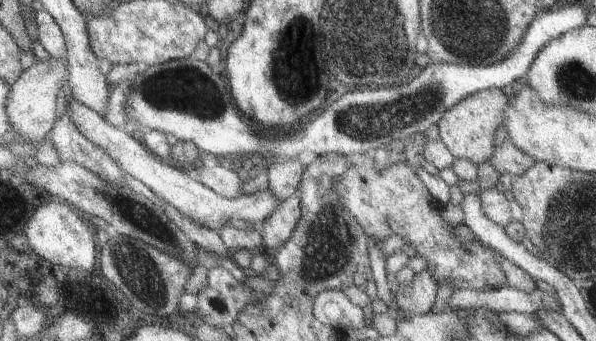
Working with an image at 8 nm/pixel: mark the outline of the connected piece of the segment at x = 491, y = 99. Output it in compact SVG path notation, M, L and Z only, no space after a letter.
M501 88L484 89L464 97L438 121L439 139L453 157L468 159L477 165L485 163L492 156L494 135L497 128L504 123L504 109L509 100Z

